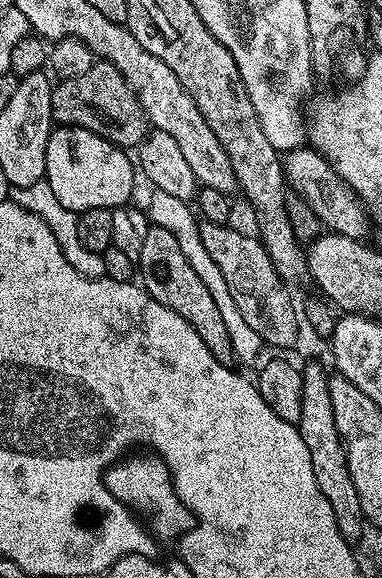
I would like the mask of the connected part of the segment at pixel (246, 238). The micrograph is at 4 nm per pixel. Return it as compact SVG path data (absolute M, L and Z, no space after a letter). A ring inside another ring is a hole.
M201 223L199 237L203 237L203 249L219 265L219 273L223 273L223 281L227 281L227 290L235 305L239 305L239 313L247 320L247 325L261 335L262 344L273 347L293 347L297 343L297 319L299 323L299 307L293 304L289 296L290 288L284 279L279 277L275 265L271 265L271 257L256 234L240 231L229 223Z

